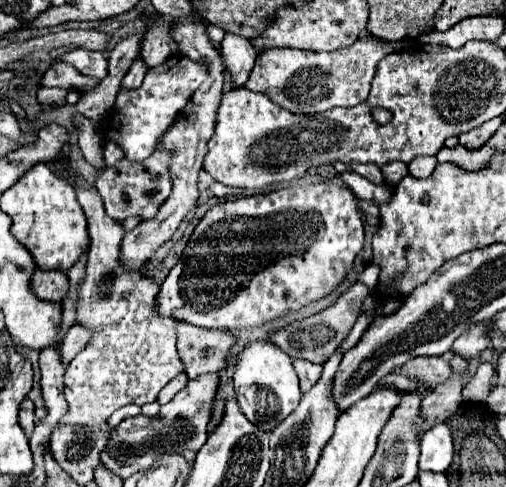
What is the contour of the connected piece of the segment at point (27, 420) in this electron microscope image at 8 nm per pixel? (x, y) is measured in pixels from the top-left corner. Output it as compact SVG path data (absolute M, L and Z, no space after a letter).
M25 398L21 402L21 406L19 406L19 424L21 424L23 432L29 438L31 432L33 432L33 428L35 428L35 404L29 398Z

